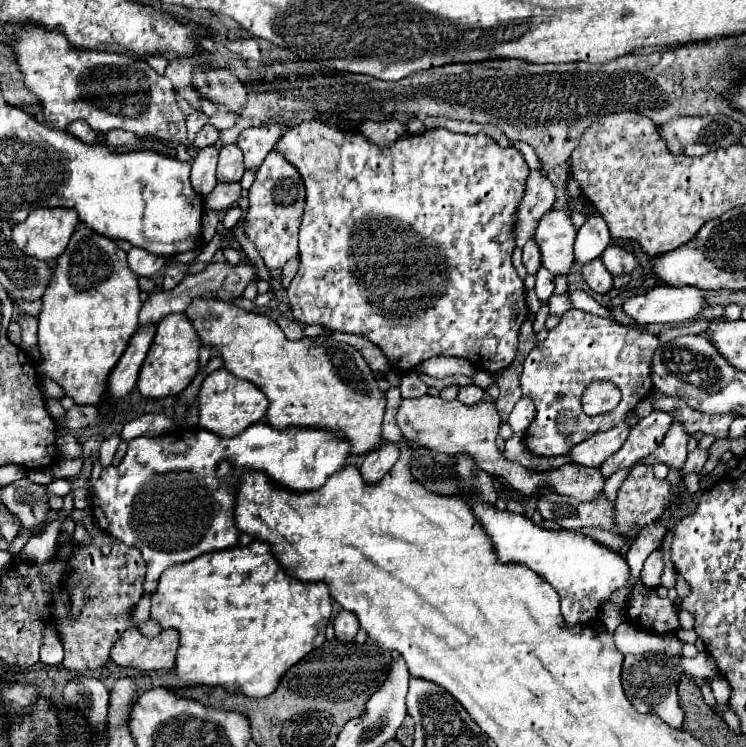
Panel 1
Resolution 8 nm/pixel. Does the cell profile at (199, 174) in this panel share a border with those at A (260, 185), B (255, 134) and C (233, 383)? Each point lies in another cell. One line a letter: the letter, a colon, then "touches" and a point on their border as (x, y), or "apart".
A: apart
B: apart
C: apart

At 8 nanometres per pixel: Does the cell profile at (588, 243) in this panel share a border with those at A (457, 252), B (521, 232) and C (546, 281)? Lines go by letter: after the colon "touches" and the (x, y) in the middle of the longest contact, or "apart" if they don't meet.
A: apart
B: apart
C: apart

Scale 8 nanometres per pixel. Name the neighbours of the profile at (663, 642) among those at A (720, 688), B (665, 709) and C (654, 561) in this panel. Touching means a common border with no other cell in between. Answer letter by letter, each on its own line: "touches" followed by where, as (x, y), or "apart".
A: apart
B: touches (652, 652)
C: apart

